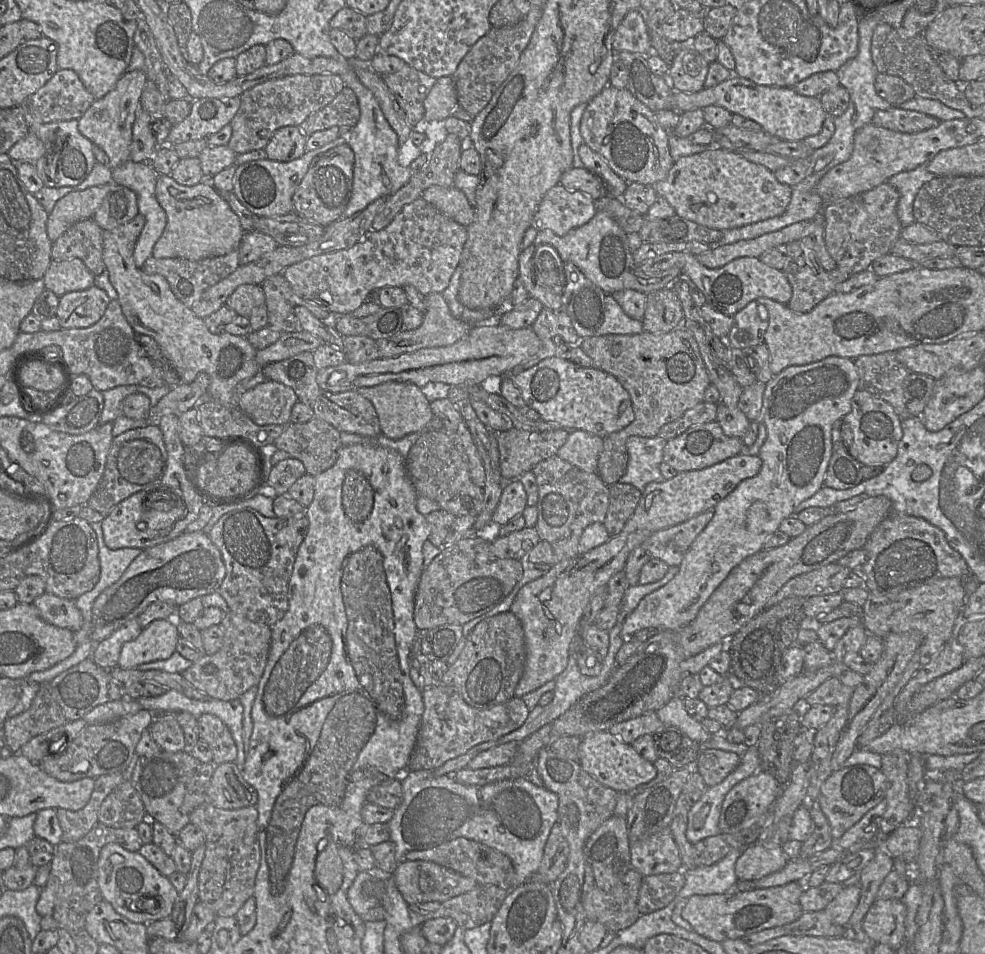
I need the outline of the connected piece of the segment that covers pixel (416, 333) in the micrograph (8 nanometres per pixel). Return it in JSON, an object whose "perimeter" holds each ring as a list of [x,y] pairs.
{"perimeter":[[[432,292],[425,295],[425,303],[424,320],[418,328],[400,332],[389,338],[376,340],[380,357],[391,358],[424,348],[448,346],[463,339],[474,326],[454,317],[441,293]]]}

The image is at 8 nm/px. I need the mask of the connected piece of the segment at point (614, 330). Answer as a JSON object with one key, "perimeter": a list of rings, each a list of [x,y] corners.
{"perimeter":[[[606,295],[603,321],[597,335],[634,335],[642,332],[642,321],[630,318],[611,295]]]}

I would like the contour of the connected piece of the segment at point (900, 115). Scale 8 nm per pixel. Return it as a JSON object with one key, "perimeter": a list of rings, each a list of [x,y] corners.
{"perimeter":[[[892,106],[888,110],[877,110],[871,123],[897,132],[917,133],[937,126],[940,121],[925,113]]]}

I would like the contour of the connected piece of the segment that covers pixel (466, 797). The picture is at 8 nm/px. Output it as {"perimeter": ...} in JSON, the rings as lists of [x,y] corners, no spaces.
{"perimeter":[[[406,770],[399,781],[403,789],[402,800],[387,824],[398,862],[405,860],[405,854],[409,851],[430,849],[463,837],[491,847],[509,857],[515,871],[514,887],[538,872],[545,844],[559,818],[559,799],[552,791],[522,778],[483,786],[464,785],[457,782],[453,776],[435,776],[434,771],[429,770]]]}

